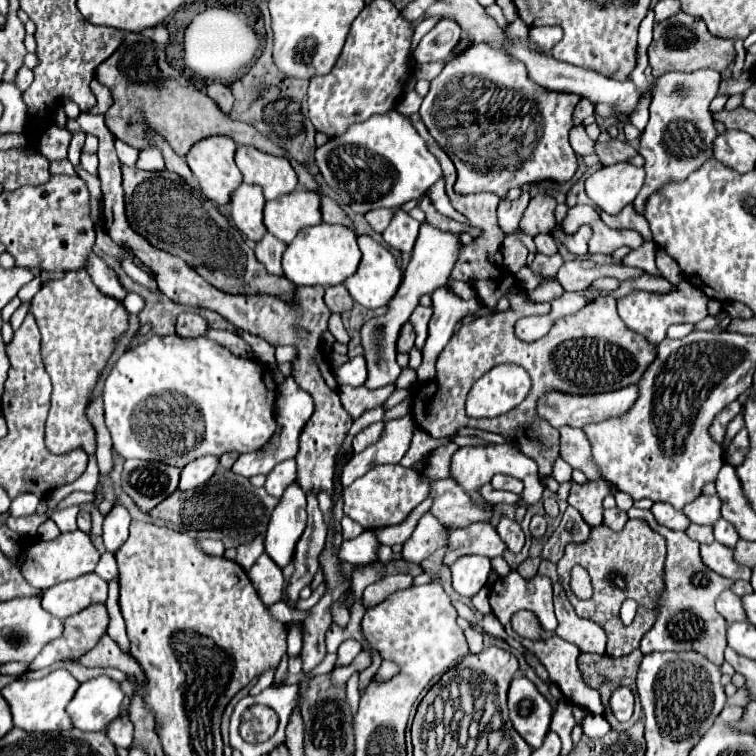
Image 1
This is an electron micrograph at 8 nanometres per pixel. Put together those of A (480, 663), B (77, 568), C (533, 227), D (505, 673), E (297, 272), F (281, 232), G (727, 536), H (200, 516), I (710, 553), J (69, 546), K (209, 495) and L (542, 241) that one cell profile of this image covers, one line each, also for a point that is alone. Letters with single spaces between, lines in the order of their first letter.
A D
B J
C
E
F
G
H K
I
L

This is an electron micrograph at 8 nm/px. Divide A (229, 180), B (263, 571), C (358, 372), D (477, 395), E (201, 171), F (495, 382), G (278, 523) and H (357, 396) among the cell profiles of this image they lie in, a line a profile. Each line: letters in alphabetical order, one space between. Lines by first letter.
A E
B
C
D F
G
H

